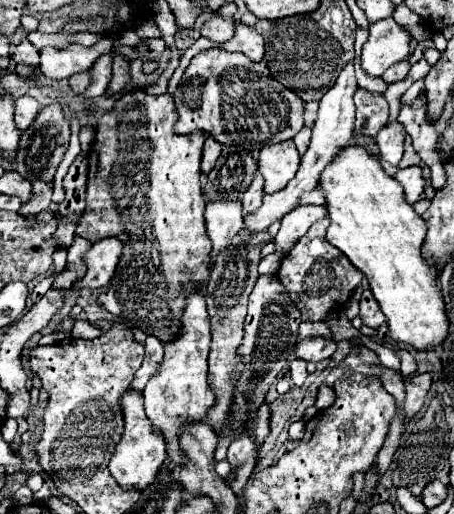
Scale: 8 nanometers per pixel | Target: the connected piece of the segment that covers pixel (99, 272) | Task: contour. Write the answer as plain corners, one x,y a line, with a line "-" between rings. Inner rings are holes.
111,237
111,239
99,239
91,245
91,249
83,255
83,263
87,267
85,277
79,283
73,283
73,287
91,287
99,289
109,283
113,277
113,271
117,267
117,259
121,257
123,245

